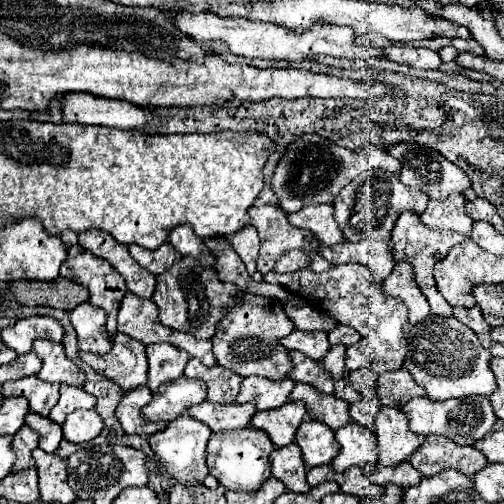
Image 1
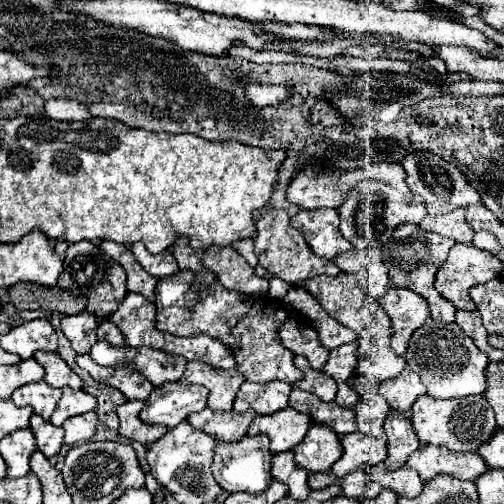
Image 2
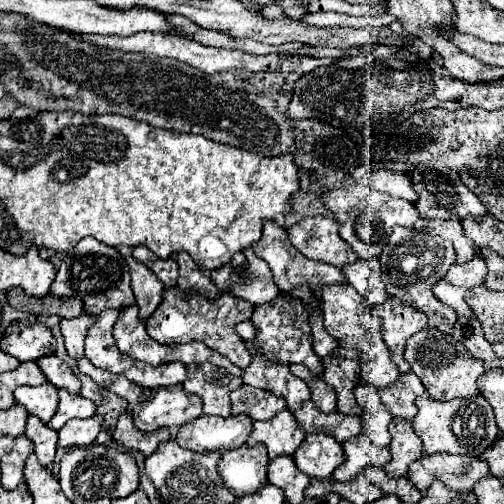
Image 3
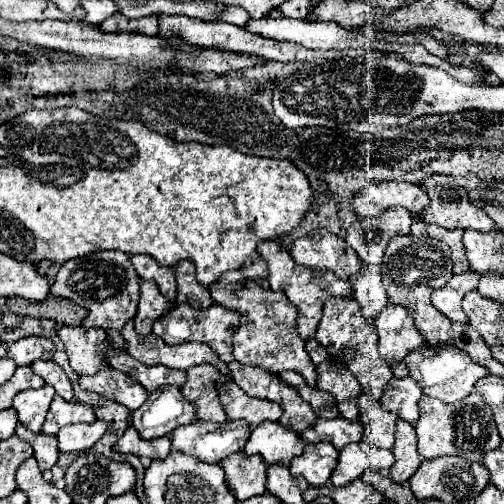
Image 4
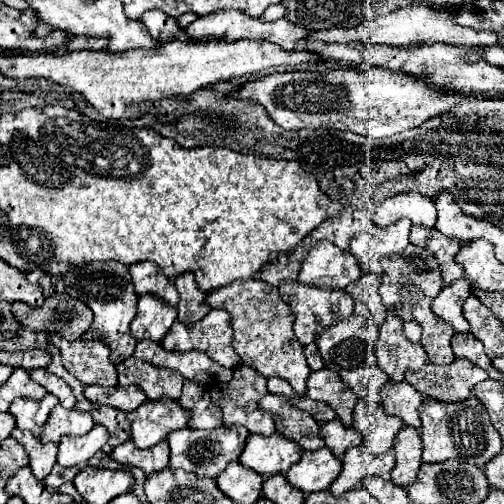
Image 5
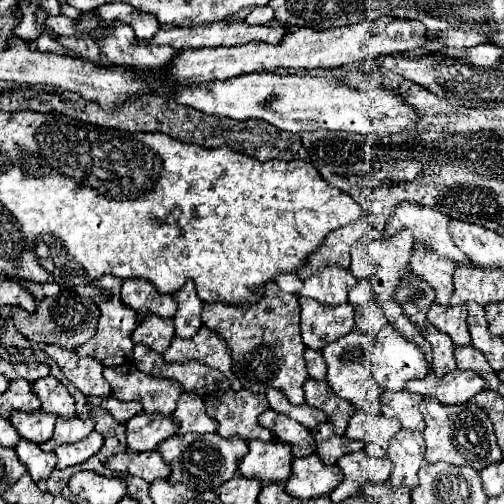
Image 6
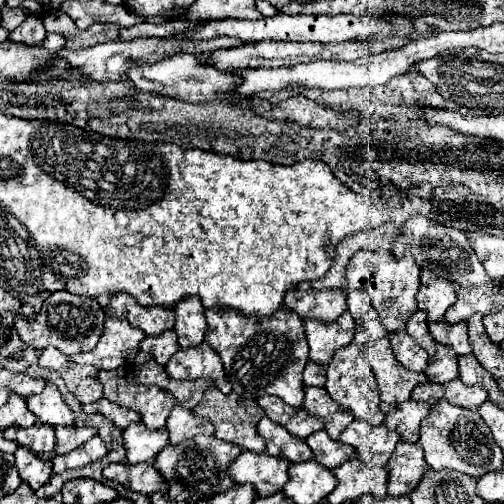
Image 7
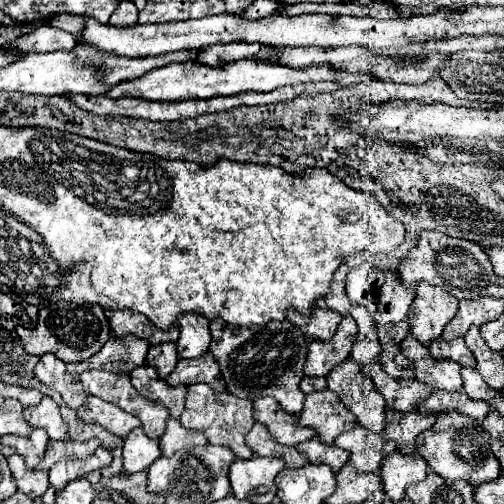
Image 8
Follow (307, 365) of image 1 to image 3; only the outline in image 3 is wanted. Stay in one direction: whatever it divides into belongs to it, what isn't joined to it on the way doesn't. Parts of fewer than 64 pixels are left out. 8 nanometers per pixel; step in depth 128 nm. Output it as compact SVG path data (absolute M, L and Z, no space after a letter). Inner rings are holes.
M290 364L290 372L298 378L302 378L312 392L312 402L316 404L316 408L320 408L322 412L330 414L336 410L336 392L332 386L328 386L320 376L312 376L308 372L308 368L304 368L302 364Z

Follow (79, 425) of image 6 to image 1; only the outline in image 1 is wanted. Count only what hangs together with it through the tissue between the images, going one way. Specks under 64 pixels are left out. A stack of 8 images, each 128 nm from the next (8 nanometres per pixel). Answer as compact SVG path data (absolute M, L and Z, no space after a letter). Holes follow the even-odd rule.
M60 384L60 400L58 404L50 410L50 418L58 424L62 424L66 420L66 416L78 408L90 410L96 406L96 398L92 394L88 394L82 388L70 386L70 384Z

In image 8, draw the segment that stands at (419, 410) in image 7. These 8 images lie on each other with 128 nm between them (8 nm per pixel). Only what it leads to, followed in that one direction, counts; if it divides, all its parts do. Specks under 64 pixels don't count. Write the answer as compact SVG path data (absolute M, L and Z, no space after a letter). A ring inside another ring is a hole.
M386 410L386 426L384 436L386 440L392 440L398 444L398 450L404 454L414 452L416 448L416 436L424 432L424 428L432 428L434 414L422 416L420 412L392 412Z

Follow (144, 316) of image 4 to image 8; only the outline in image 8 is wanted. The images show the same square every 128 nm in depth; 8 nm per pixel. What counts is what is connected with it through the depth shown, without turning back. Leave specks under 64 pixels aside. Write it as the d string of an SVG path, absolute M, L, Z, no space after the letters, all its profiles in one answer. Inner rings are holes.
M174 342L150 346L148 356L146 356L146 364L154 366L158 370L160 378L166 378L174 370L176 362L178 362L178 356L176 356L176 344Z

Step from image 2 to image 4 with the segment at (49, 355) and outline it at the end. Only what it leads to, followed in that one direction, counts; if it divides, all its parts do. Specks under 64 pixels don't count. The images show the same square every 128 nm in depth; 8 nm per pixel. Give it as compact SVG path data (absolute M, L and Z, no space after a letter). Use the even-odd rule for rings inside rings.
M36 360L32 362L32 370L42 376L46 380L48 386L52 386L64 400L74 400L72 396L72 386L70 386L70 380L66 376L66 372L56 364L56 362L48 362L48 360Z

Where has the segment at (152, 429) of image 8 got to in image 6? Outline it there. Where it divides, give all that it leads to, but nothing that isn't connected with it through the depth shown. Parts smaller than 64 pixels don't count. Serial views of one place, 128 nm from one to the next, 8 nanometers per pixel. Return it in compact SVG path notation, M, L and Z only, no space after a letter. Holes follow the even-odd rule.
M134 364L104 368L104 378L112 386L112 396L118 400L140 400L146 414L160 412L170 416L176 410L182 384L168 378L148 376Z

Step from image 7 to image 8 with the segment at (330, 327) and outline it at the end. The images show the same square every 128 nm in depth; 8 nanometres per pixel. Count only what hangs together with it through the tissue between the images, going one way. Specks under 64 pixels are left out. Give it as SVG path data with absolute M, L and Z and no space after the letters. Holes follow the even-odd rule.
M348 314L338 324L336 334L332 340L308 340L308 360L304 366L306 376L328 376L336 364L350 356L352 344L356 342L356 322Z

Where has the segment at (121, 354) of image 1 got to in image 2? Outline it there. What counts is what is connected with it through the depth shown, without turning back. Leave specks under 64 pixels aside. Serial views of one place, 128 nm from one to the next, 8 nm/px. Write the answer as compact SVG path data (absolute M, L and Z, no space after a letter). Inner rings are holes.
M105 320L102 322L96 330L96 335L99 340L106 340L116 347L126 344L124 336L121 332L118 332L116 324L111 320ZM88 354L76 356L76 364L82 370L86 370L94 380L118 388L128 400L146 400L154 388L130 364L120 364L120 368L104 368L104 366L96 364Z

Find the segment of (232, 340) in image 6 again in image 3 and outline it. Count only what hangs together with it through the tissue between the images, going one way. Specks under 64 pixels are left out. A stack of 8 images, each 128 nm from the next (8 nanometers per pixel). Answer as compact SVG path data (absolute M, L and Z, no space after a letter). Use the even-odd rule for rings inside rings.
M278 294L272 302L260 304L254 308L252 324L258 328L256 338L248 344L248 350L264 354L272 362L280 364L304 364L314 376L322 374L322 360L312 348L312 334L308 324L308 312L300 300L290 294Z

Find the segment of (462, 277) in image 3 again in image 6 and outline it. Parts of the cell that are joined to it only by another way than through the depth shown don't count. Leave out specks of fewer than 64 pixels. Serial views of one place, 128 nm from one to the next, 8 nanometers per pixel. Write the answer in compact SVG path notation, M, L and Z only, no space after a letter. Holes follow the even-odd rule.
M432 304L428 310L428 322L434 324L438 330L446 332L454 344L468 346L470 332L466 324L466 306L452 306L452 304Z

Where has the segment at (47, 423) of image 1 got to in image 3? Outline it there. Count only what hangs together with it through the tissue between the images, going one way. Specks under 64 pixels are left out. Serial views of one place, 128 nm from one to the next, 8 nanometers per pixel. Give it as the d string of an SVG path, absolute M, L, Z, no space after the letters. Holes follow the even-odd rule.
M28 416L26 436L34 442L34 446L36 446L34 452L40 458L40 464L42 466L50 466L54 462L54 454L56 454L58 432L52 430L52 428L48 428L40 420L36 420L36 416Z

